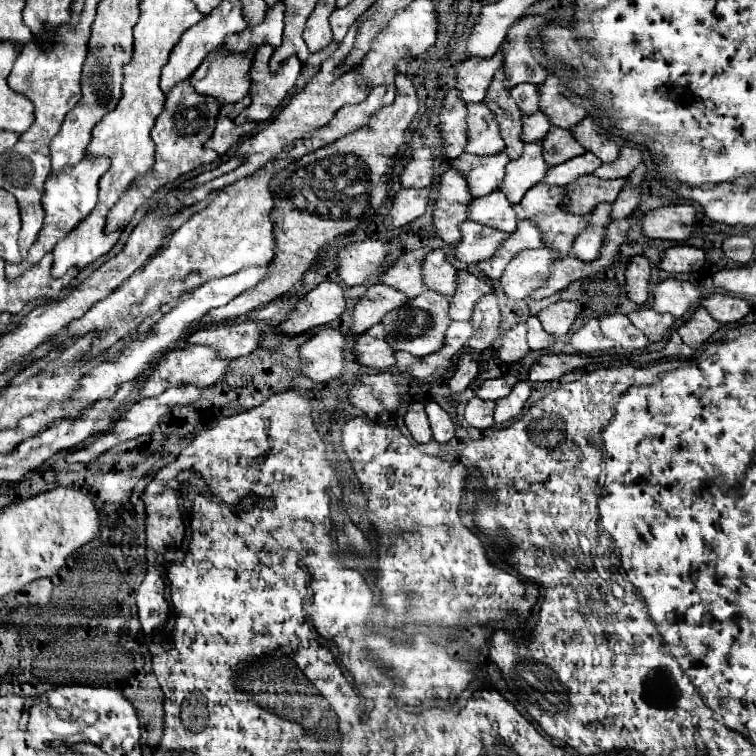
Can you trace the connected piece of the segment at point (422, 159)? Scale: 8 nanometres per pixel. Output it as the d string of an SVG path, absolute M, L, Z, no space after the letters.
M419 148L413 152L411 160L405 164L403 172L399 174L399 184L403 188L425 188L431 184L435 172L433 172L435 158L429 148Z

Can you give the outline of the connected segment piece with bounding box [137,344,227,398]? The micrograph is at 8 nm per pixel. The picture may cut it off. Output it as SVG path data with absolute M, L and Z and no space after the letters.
M185 346L179 350L169 350L163 354L163 358L159 358L159 362L153 366L153 370L149 372L149 376L145 378L143 386L137 392L137 398L153 398L163 394L167 388L173 386L185 386L185 384L193 384L193 386L201 386L207 388L211 384L215 384L227 370L227 360L221 360L213 348L209 346Z

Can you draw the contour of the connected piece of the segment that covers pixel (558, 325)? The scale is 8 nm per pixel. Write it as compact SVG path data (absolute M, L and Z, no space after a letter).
M555 302L551 306L547 306L545 310L541 310L537 314L537 318L541 320L545 332L553 334L553 336L565 336L571 328L571 324L575 322L579 314L577 304L573 302Z

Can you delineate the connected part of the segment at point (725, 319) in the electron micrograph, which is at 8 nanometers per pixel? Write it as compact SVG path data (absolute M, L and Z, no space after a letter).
M709 294L701 300L701 306L707 308L709 314L723 326L739 324L751 310L747 300L731 294Z

